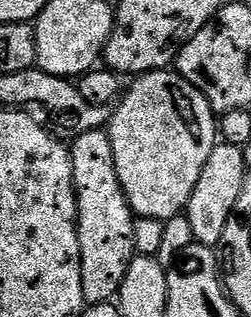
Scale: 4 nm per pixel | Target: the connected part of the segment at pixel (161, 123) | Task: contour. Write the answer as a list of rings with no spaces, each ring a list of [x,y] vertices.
[[[176,70],[148,71],[130,83],[133,84],[130,87],[128,84],[119,102],[112,108],[111,118],[107,124],[115,157],[117,180],[134,216],[167,220],[182,214],[188,208],[191,193],[195,193],[195,185],[199,185],[199,173],[203,173],[207,157],[211,157],[213,148],[219,142],[216,123],[218,120],[215,118],[212,105],[203,97],[203,93],[178,75]]]

